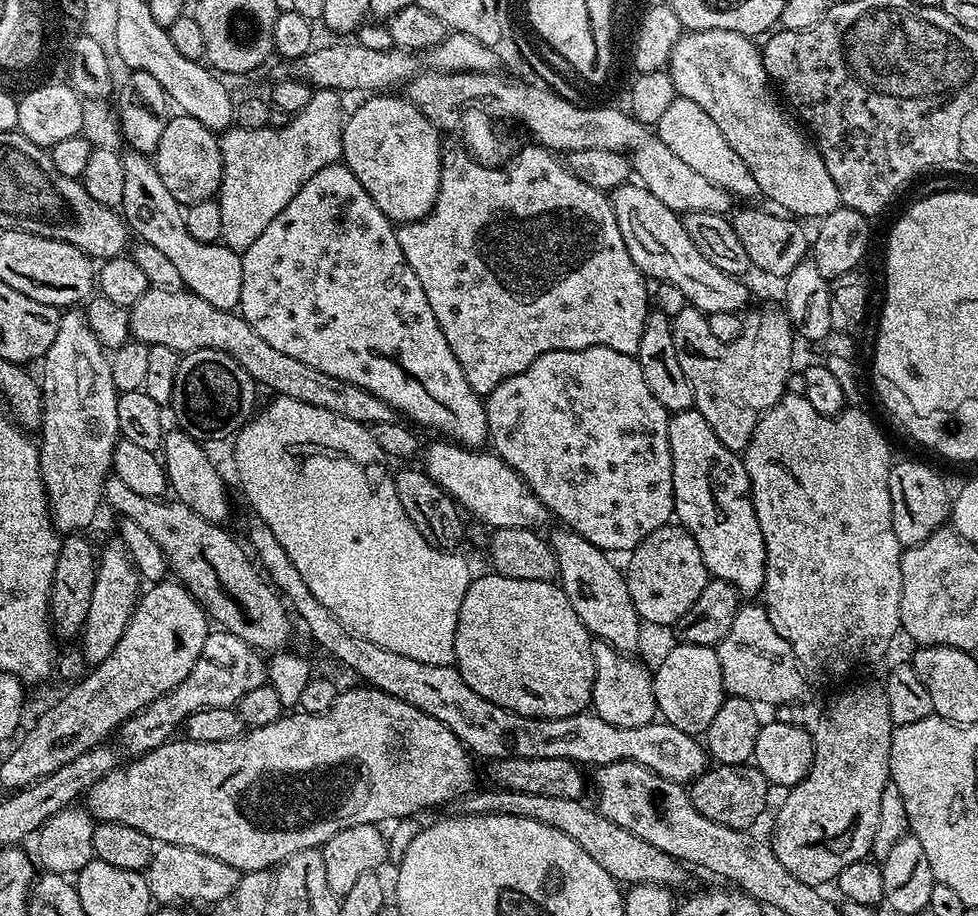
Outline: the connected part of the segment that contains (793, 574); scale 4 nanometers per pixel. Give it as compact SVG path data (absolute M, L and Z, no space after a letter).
M785 395L770 410L760 415L754 434L748 447L742 453L742 459L752 487L752 505L758 518L758 526L762 530L762 538L766 546L766 578L762 589L762 605L768 612L768 618L774 630L788 640L789 645L801 667L810 672L822 672L830 676L842 676L854 666L874 660L881 656L879 648L884 648L888 640L892 640L901 631L900 603L902 602L902 566L900 554L902 545L894 534L892 521L892 503L888 479L892 473L894 457L888 449L888 440L880 433L880 428L859 407L845 407L839 416L823 416L810 406L804 396Z

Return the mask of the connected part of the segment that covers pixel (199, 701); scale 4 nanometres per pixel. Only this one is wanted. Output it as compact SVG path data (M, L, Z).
M223 630L209 631L206 642L202 646L202 654L198 658L198 662L194 666L194 670L190 670L190 674L186 674L183 682L173 688L171 692L160 696L154 702L150 702L141 712L135 712L128 721L118 730L118 737L124 743L124 748L128 754L143 754L154 750L158 746L167 744L173 739L176 727L183 725L187 721L190 714L194 714L198 710L206 710L207 708L236 708L241 698L255 690L266 682L266 664L262 659L261 653L250 647L246 642L242 642L242 638L238 638L238 634L230 634Z

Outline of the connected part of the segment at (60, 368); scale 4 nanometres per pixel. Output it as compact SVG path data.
M68 310L63 313L60 317L60 325L58 326L58 334L54 334L54 342L50 342L50 350L46 350L46 354L42 358L42 365L44 364L44 377L41 375L39 377L38 383L40 385L40 394L44 397L44 413L40 419L40 426L38 429L38 447L40 449L40 473L42 474L42 482L44 483L44 489L48 495L48 510L52 513L52 526L57 532L61 534L80 534L88 528L96 520L96 511L99 510L100 504L102 508L102 501L104 500L104 483L107 482L110 473L112 472L112 459L114 458L114 450L116 449L117 440L121 439L120 427L118 426L118 393L116 387L114 386L114 374L112 373L112 361L110 359L109 353L104 347L98 342L98 338L94 338L94 330L88 325L87 315L83 311L76 312L80 310Z

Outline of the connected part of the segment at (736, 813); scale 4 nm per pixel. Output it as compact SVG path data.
M716 764L708 771L687 785L688 797L702 814L702 818L710 818L710 822L718 822L722 826L730 826L734 830L748 830L752 823L764 812L768 804L768 780L754 766L748 764Z

